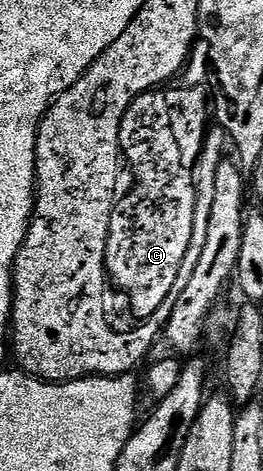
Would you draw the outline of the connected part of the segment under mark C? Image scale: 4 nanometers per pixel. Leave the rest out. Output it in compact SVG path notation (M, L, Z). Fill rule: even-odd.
M185 86L182 90L165 90L169 88L158 88L156 90L150 90L146 93L140 94L134 102L127 108L127 112L123 116L121 121L121 152L124 155L124 160L131 167L132 173L135 175L135 192L130 193L128 196L122 198L117 205L117 210L111 216L109 239L106 244L106 258L105 258L105 272L110 283L113 282L119 289L125 293L125 298L129 301L129 306L138 314L141 320L146 320L153 314L153 306L159 309L167 299L168 294L171 292L172 286L175 284L176 277L179 276L180 266L183 264L185 255L187 254L188 245L191 244L192 236L192 218L179 219L176 216L150 217L149 207L151 205L150 196L145 190L145 182L153 182L153 178L157 178L157 174L161 174L161 182L177 182L177 186L181 186L181 190L185 190L185 186L191 185L195 182L194 170L196 168L197 161L200 159L201 150L204 148L206 134L209 133L211 127L211 110L209 114L209 98L205 95L205 90L201 86Z

